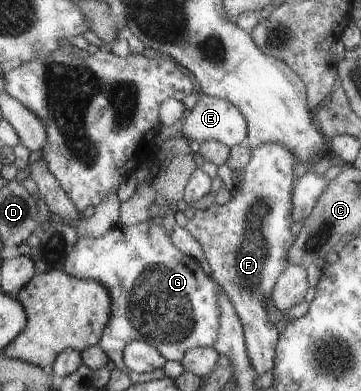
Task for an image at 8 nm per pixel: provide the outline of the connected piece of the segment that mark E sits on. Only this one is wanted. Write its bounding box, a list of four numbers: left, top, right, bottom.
[180,94,246,148]

